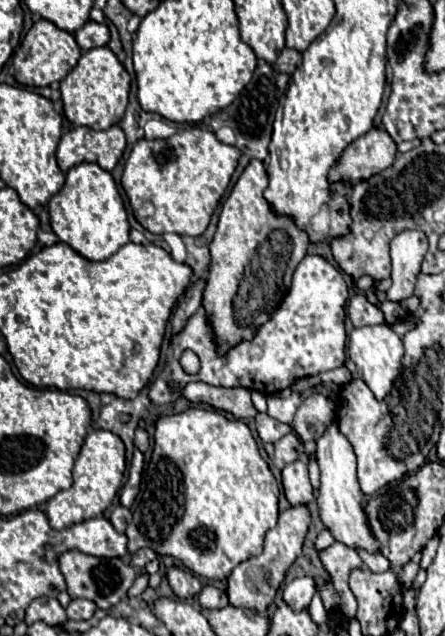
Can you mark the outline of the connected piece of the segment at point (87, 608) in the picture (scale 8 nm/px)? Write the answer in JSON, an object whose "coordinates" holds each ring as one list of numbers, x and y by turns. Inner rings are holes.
{"coordinates":[[76,598,76,600,72,600,68,604,66,614,68,614,70,620,90,620,92,614,94,614,94,610,96,610,94,602,90,602,86,598]]}

